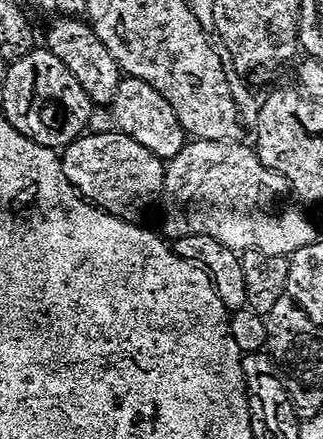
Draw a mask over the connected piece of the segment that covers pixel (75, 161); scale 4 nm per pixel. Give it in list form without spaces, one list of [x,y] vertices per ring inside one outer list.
[[[118,129],[100,134],[84,132],[62,147],[61,157],[65,180],[76,194],[93,206],[126,222],[135,222],[151,205],[160,201],[163,192],[164,159],[153,156],[149,148],[141,148],[137,140],[119,133]]]

